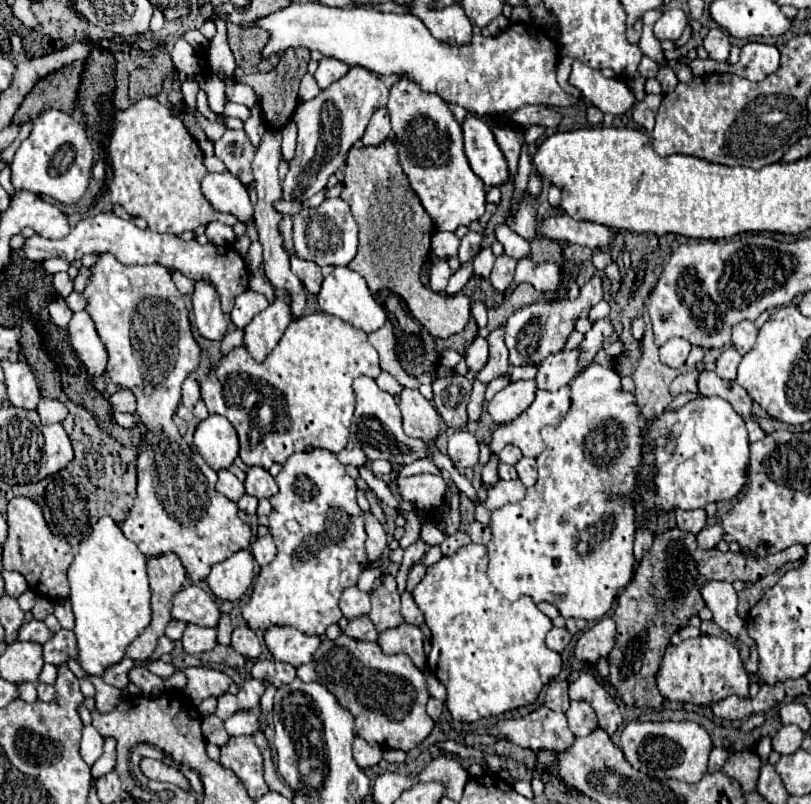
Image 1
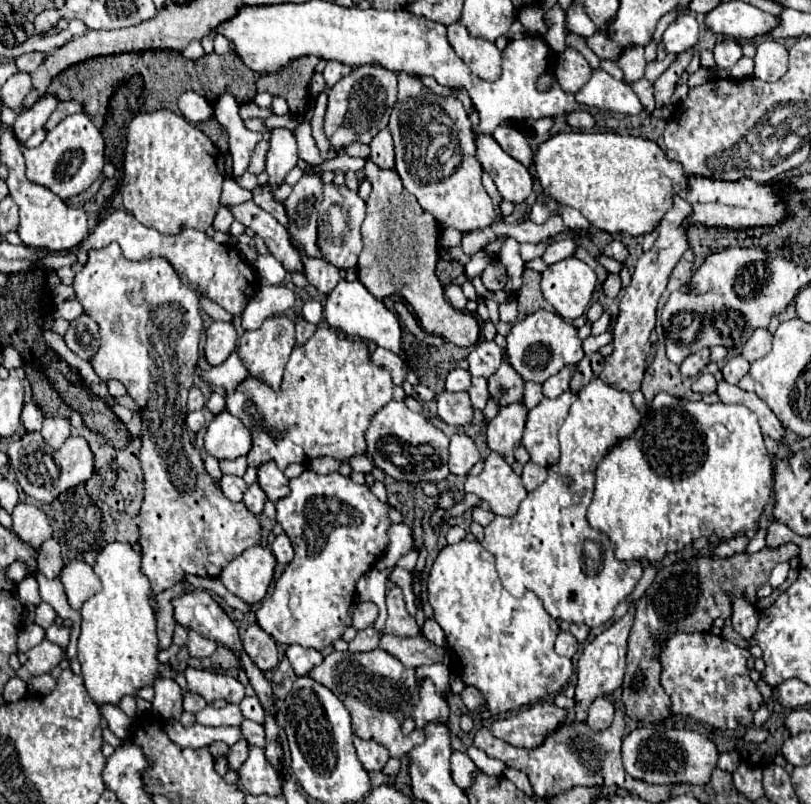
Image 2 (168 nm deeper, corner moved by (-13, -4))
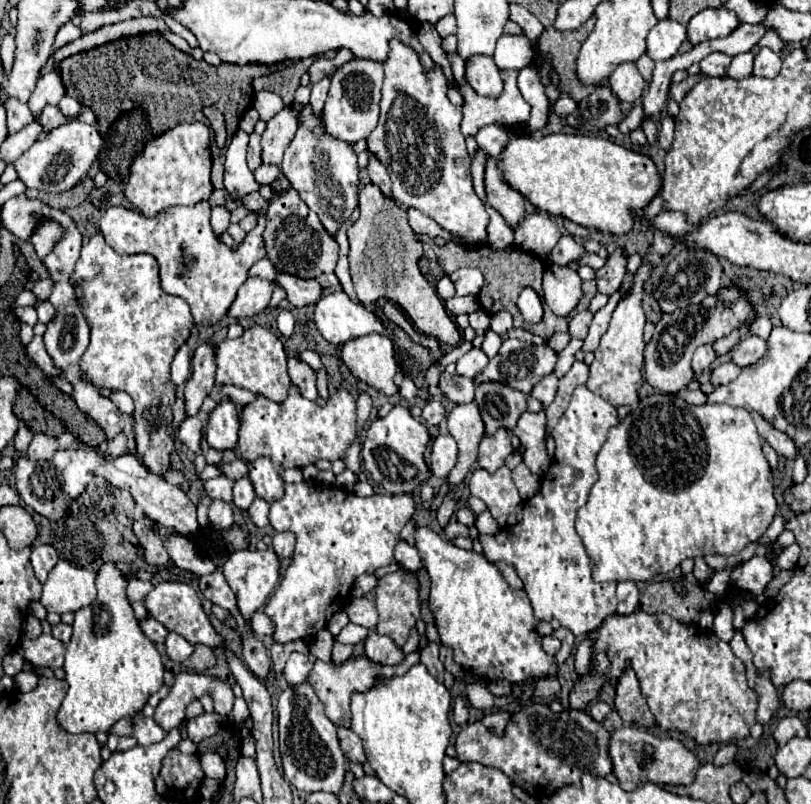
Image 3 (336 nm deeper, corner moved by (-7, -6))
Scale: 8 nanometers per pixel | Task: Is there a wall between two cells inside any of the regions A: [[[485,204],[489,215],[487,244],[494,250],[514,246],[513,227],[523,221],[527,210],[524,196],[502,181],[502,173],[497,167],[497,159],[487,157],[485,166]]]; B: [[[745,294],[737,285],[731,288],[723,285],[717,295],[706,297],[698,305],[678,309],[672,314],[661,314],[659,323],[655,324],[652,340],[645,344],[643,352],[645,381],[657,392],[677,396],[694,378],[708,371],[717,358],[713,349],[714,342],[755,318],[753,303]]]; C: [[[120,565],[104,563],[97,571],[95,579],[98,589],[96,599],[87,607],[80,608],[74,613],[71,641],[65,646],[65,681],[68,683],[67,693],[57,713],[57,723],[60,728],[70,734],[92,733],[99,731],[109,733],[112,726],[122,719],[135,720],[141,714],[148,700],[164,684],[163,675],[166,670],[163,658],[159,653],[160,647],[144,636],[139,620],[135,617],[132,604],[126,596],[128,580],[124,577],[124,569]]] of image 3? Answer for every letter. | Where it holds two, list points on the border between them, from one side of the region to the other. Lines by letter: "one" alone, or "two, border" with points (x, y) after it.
A: two, border (486, 204), (489, 204), (512, 228)
B: two, border (712, 344), (701, 344), (692, 353), (690, 365), (696, 376)
C: one

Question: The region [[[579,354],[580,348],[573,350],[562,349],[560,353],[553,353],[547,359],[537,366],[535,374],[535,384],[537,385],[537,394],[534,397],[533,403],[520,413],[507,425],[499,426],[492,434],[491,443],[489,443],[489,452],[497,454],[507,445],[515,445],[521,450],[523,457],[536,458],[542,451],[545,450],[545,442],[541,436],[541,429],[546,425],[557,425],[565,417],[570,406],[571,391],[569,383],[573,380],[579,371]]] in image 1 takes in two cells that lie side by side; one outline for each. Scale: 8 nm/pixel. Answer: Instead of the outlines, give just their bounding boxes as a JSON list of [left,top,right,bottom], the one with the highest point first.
[[535,348,580,391],[489,385,571,458]]

